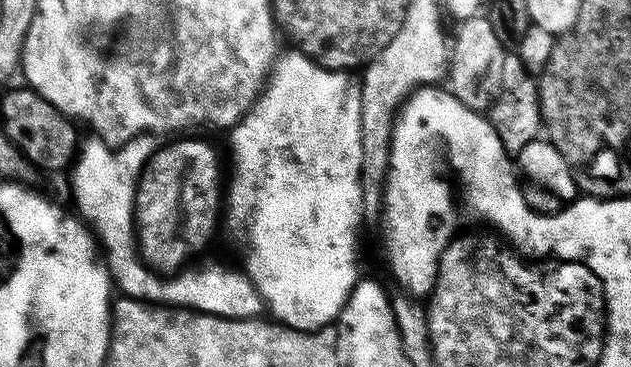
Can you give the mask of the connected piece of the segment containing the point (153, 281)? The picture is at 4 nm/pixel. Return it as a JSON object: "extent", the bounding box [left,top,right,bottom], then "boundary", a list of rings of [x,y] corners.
{"extent":[140,262,263,318],"boundary":[[[214,262],[189,268],[173,276],[161,276],[148,267],[144,274],[140,274],[140,301],[183,306],[185,309],[198,310],[222,318],[252,318],[263,313],[263,299],[243,271]]]}

